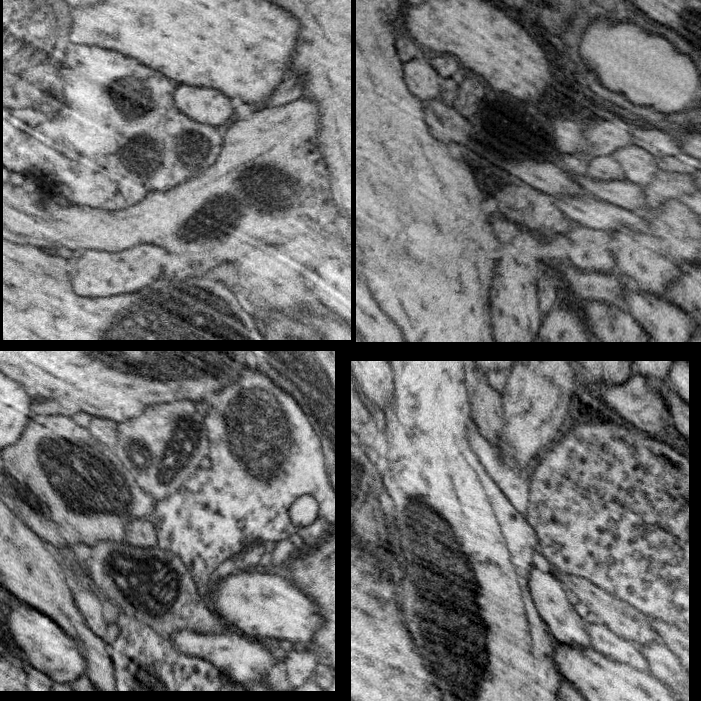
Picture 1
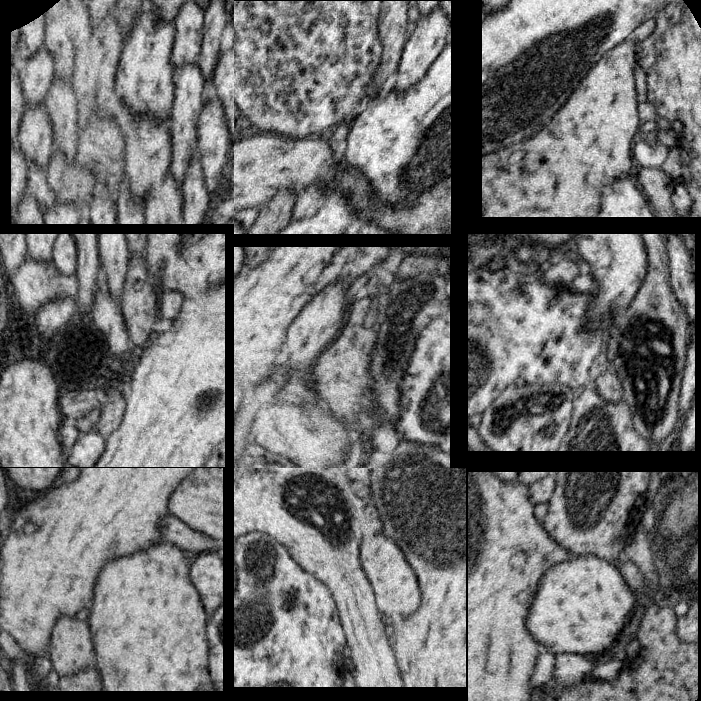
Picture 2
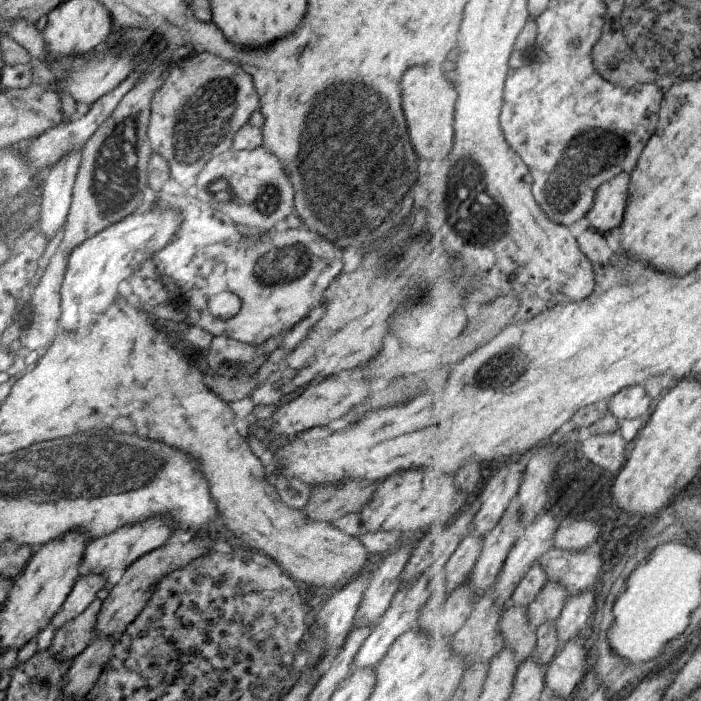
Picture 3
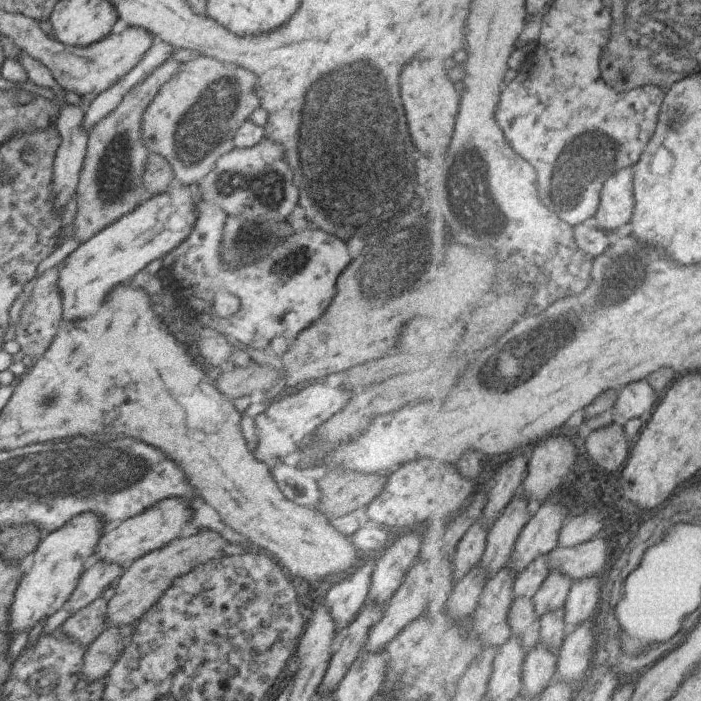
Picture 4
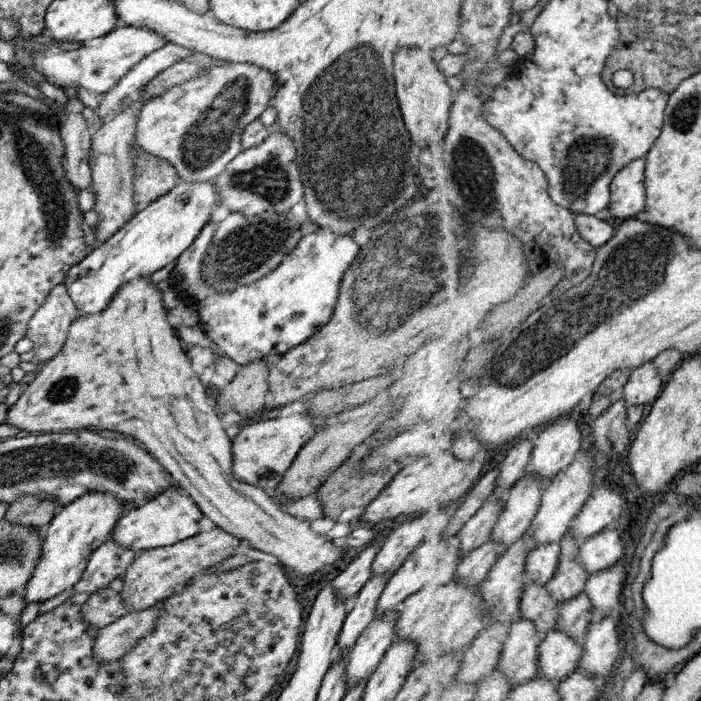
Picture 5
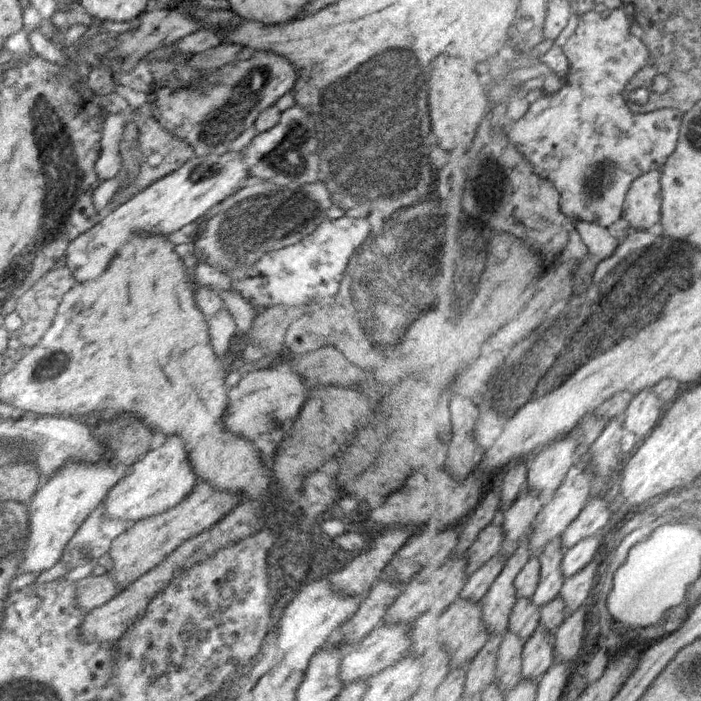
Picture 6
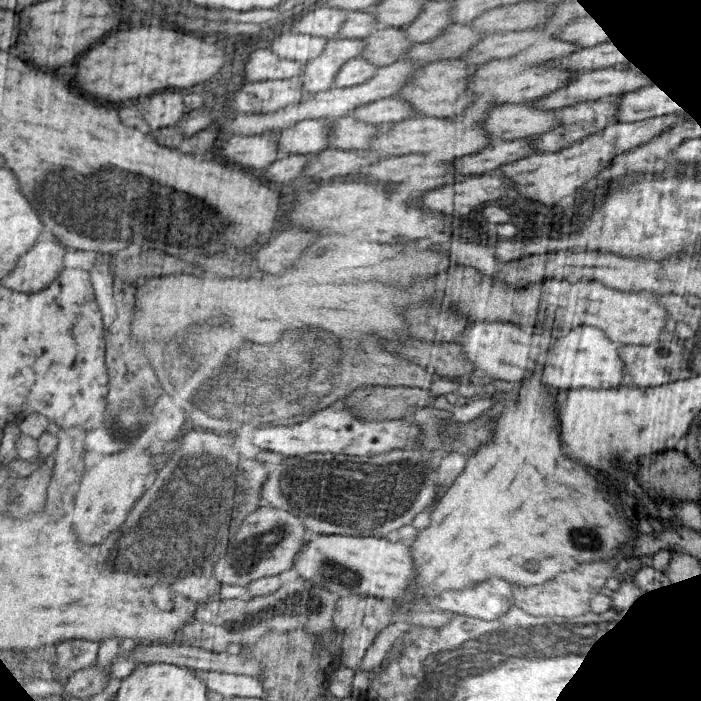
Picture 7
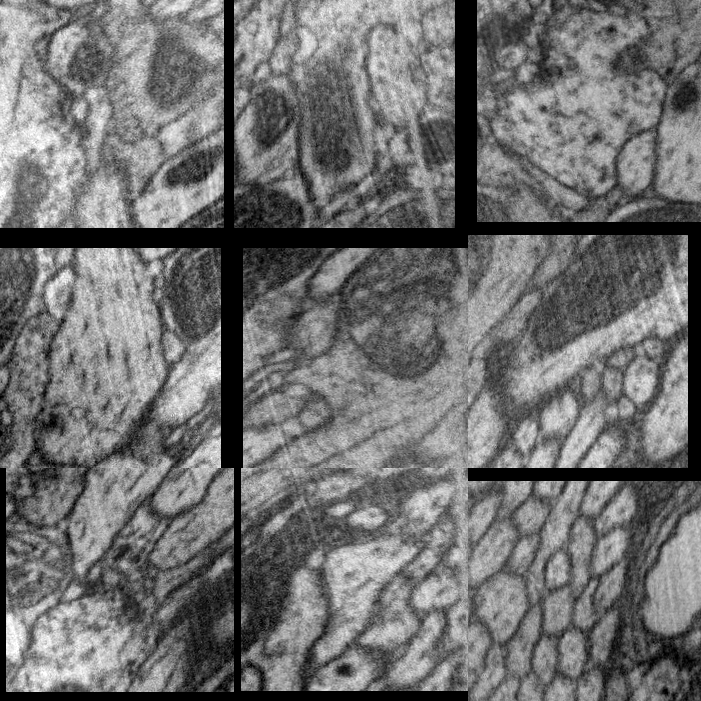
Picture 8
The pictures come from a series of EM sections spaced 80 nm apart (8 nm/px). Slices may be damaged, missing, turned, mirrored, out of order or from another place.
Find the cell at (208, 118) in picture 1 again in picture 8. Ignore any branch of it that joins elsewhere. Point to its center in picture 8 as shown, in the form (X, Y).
(637, 163)

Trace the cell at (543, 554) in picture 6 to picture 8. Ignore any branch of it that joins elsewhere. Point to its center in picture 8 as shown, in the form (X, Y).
(583, 538)

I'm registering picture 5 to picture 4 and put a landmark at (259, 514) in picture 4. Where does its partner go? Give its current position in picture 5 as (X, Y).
(257, 526)

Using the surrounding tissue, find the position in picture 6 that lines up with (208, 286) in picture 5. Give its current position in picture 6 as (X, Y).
(225, 246)

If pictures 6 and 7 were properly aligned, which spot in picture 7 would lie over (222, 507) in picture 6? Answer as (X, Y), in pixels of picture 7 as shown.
(571, 293)

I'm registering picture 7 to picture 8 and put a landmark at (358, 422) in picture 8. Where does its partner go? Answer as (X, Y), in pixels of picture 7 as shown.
(415, 313)

